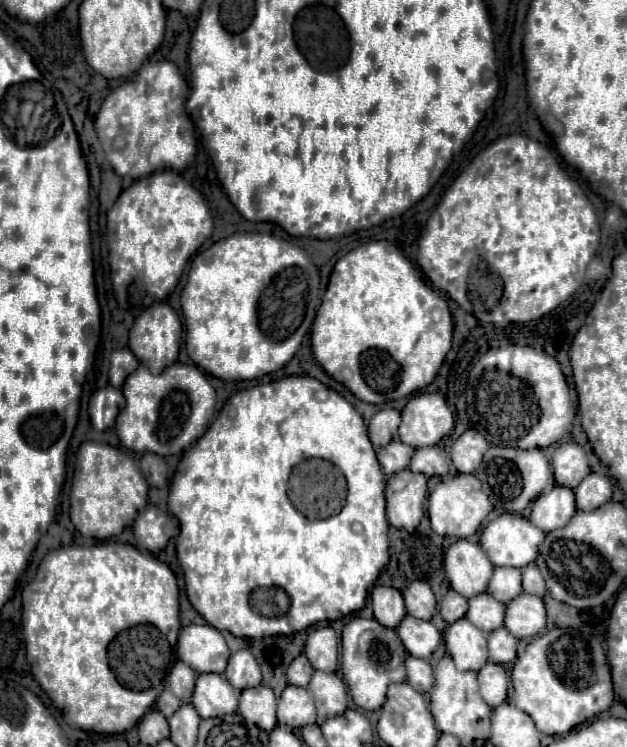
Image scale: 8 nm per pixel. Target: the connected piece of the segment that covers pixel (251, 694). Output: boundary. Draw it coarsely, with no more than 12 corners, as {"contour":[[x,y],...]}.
{"contour":[[266,685],[242,691],[238,713],[264,731],[276,727],[276,697]]}

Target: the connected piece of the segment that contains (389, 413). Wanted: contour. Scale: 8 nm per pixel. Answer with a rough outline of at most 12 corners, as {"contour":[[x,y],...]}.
{"contour":[[380,409],[368,425],[374,447],[388,445],[400,411]]}

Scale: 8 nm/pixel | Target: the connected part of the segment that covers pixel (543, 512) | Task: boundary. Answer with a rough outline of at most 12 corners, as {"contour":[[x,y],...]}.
{"contour":[[556,485],[540,495],[530,521],[544,533],[576,513],[574,491]]}

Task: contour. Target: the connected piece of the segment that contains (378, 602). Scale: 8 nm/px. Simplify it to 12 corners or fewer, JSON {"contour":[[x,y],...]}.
{"contour":[[374,587],[374,617],[384,627],[398,627],[406,615],[402,593]]}

